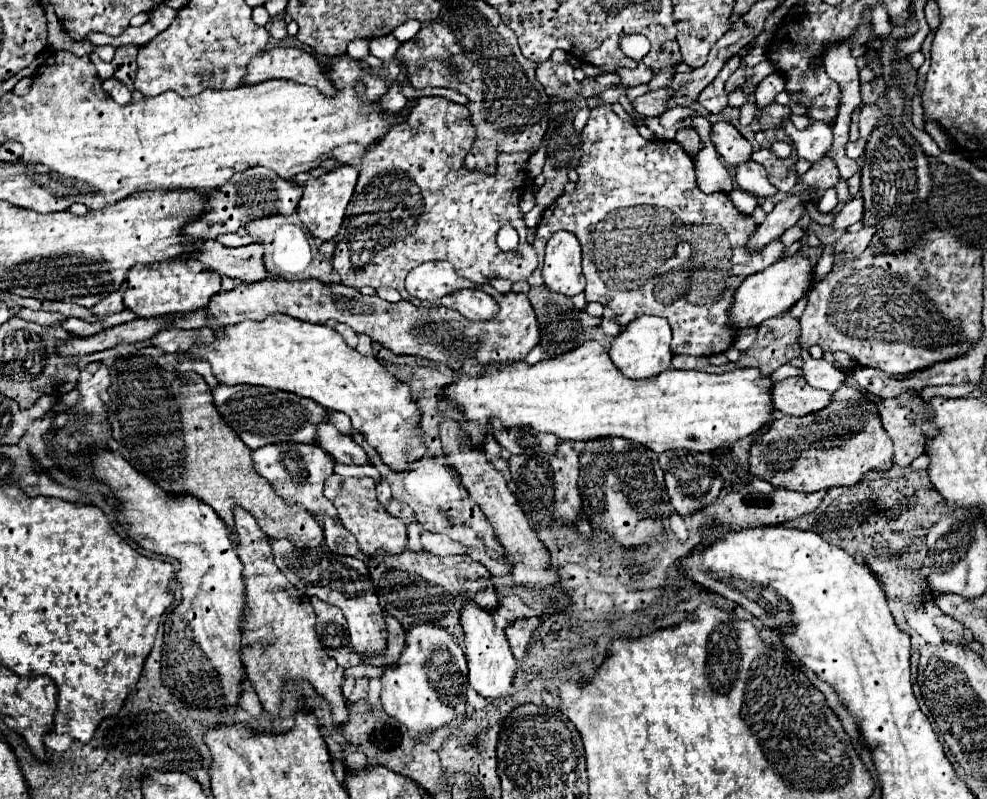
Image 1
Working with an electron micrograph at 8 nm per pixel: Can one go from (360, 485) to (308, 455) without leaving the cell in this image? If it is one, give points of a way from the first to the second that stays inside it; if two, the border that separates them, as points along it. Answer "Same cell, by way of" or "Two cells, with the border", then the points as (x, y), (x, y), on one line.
Two cells, with the border (334, 473), (331, 474), (325, 480), (323, 492), (324, 495), (335, 505), (335, 508), (338, 512), (337, 518)

